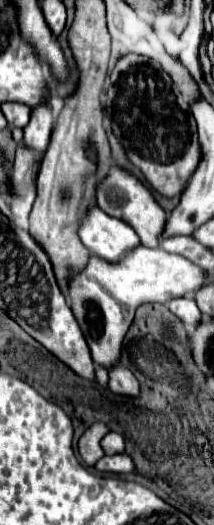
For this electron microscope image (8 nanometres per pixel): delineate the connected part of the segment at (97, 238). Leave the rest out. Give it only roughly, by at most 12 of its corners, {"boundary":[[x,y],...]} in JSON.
{"boundary":[[97,206],[85,214],[79,238],[105,262],[141,244],[129,224]]}

